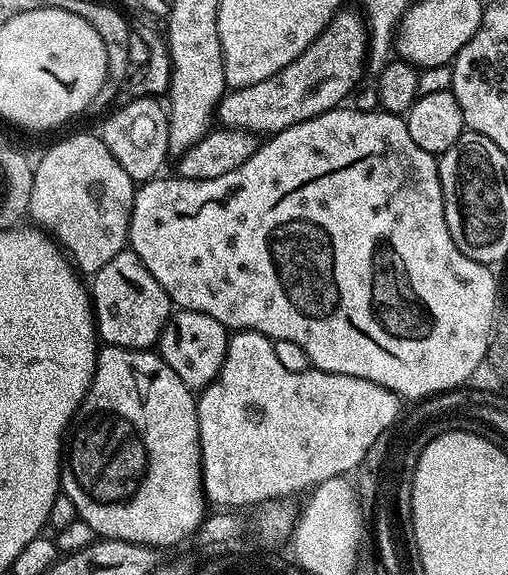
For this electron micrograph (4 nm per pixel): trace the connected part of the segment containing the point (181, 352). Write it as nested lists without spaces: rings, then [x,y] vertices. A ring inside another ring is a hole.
[[[177,309],[170,314],[167,325],[159,340],[159,354],[175,373],[179,373],[179,381],[190,389],[203,389],[211,381],[217,379],[223,361],[227,357],[230,328],[225,327],[215,317],[198,311]]]

